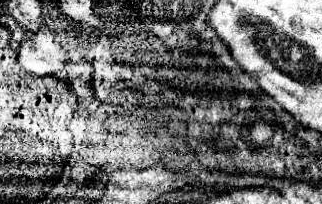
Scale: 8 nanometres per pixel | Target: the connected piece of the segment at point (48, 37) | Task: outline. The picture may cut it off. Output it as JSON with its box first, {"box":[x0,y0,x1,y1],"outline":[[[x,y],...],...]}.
{"box":[18,25,68,75],"outline":[[[44,25],[38,31],[28,31],[28,37],[22,39],[18,49],[20,67],[32,75],[54,75],[64,67],[66,59],[68,53],[62,51],[52,31]]]}

